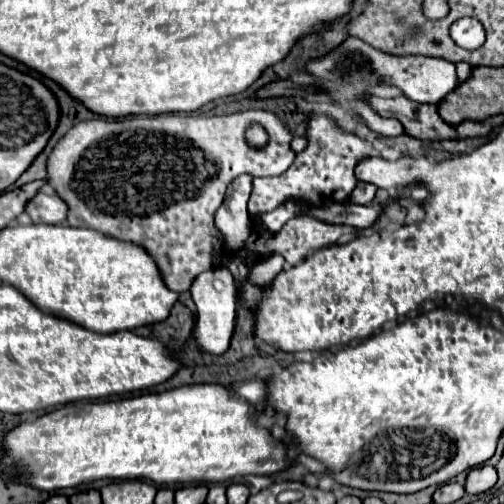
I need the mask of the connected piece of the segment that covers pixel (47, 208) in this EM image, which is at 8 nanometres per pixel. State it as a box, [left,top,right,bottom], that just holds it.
[25,193,67,225]

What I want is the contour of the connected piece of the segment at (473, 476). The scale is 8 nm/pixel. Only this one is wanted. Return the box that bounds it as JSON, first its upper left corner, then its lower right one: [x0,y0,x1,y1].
[465,465,497,495]

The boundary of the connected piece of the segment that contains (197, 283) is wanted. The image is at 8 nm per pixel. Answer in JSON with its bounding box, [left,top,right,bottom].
[189,267,237,355]

